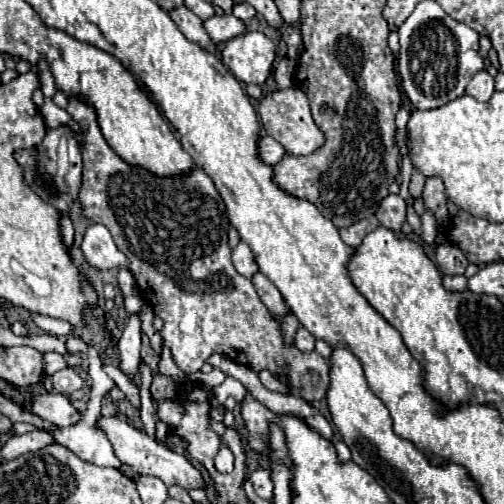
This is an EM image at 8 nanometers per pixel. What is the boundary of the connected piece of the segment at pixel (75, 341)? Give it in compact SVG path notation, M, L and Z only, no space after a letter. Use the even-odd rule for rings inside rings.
M71 334L67 338L66 346L70 352L81 352L86 354L88 352L87 344L78 335Z

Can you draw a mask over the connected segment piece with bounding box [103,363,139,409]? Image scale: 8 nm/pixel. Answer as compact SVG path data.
M103 363L103 369L105 369L105 373L119 385L119 389L127 395L127 399L131 401L131 405L133 405L135 409L139 409L139 389L137 389L137 385L133 385L115 365Z

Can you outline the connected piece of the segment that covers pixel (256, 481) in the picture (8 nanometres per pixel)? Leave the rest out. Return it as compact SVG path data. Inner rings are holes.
M257 469L249 477L249 481L253 483L253 489L261 499L267 499L267 501L273 499L273 481L271 481L271 473L267 469Z

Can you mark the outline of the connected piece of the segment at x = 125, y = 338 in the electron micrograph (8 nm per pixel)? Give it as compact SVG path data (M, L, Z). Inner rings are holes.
M135 313L123 329L121 339L117 341L119 351L119 369L131 379L139 367L139 347L141 347L141 323L139 315Z

